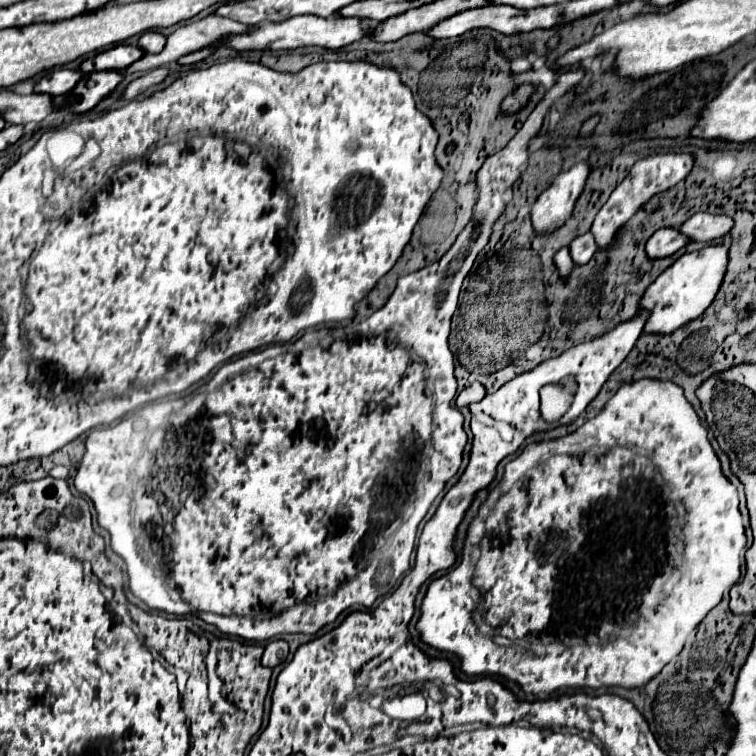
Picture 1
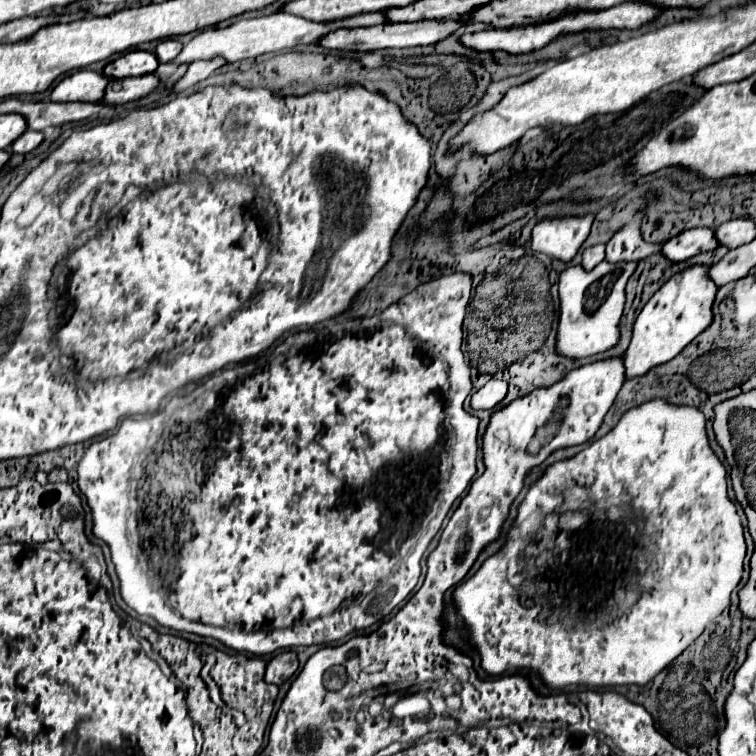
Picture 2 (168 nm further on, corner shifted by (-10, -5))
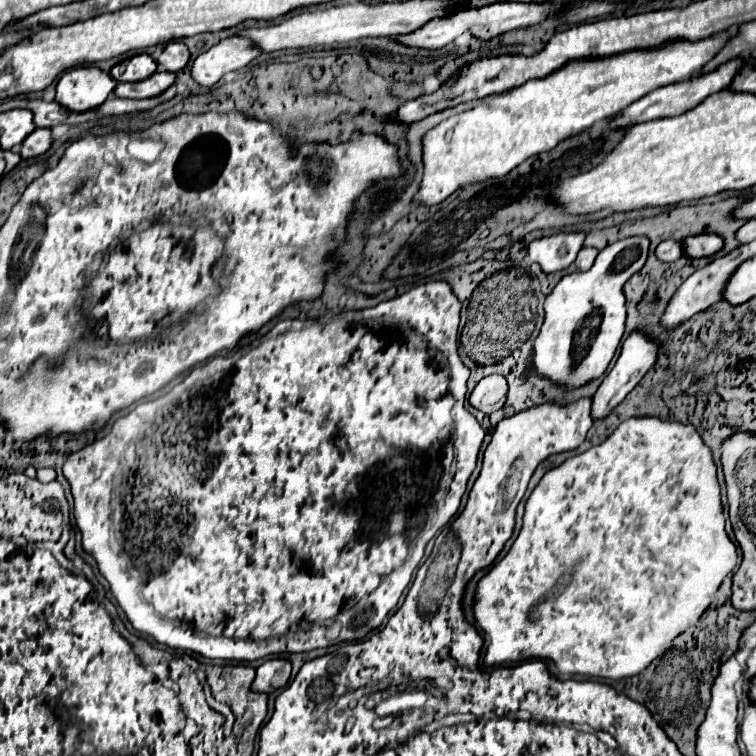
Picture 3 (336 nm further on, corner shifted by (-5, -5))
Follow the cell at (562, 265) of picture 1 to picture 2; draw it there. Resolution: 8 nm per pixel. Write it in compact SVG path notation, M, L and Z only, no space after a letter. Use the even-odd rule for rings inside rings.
M605 260L593 270L585 270L579 266L567 266L559 278L559 298L561 298L561 316L559 316L559 350L563 356L585 358L597 352L605 352L613 348L619 340L619 318L623 314L625 304L625 284L631 272L635 270L635 262L623 264L607 264Z

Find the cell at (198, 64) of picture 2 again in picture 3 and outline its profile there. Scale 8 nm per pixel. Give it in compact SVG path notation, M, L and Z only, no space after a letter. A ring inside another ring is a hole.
M232 36L200 54L192 64L192 76L202 86L212 86L222 80L224 74L248 66L260 54L262 50L250 38Z

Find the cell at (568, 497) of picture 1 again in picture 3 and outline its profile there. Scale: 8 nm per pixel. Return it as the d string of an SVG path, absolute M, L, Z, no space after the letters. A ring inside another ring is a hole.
M630 418L622 422L602 444L568 458L564 464L544 474L544 478L540 480L540 484L534 488L534 492L526 502L524 526L514 546L480 580L482 588L478 582L474 612L478 626L482 624L480 628L484 628L484 632L490 636L486 664L498 666L498 664L524 662L536 658L536 660L552 660L560 674L582 674L582 676L596 676L610 680L620 680L640 674L654 658L662 656L672 646L672 640L680 632L684 632L702 616L702 612L714 600L716 590L720 588L724 576L736 568L736 560L738 560L736 546L728 538L724 530L724 522L726 520L722 514L720 486L716 480L712 452L702 442L696 428L690 428L690 424L678 424L678 422L656 420L656 418Z

